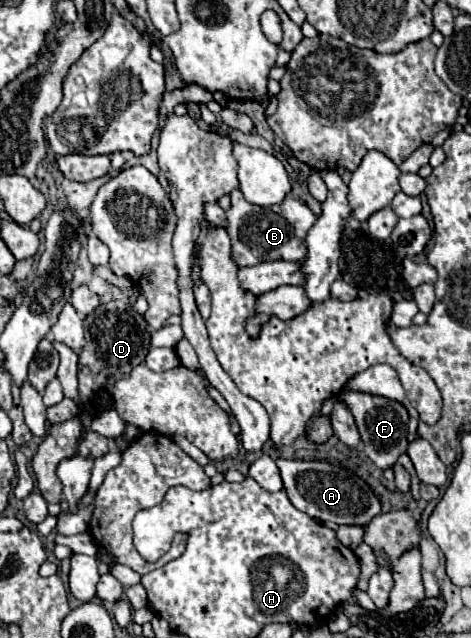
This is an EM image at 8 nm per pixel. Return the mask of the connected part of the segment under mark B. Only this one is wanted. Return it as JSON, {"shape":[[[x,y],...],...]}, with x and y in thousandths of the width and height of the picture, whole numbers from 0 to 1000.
{"shape":[[[507,298],[490,301],[490,323],[478,332],[482,339],[482,367],[490,373],[490,401],[503,417],[537,417],[554,408],[639,408],[648,401],[648,367],[669,351],[673,339],[618,304],[605,307],[597,320],[584,323],[541,323],[529,320]]]}

